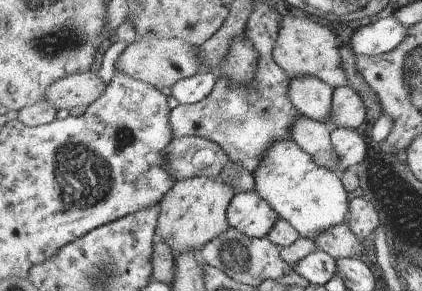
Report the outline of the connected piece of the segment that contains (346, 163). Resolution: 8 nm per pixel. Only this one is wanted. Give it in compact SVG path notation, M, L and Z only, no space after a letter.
M331 128L330 144L338 156L338 174L357 166L367 156L367 144L352 128Z

